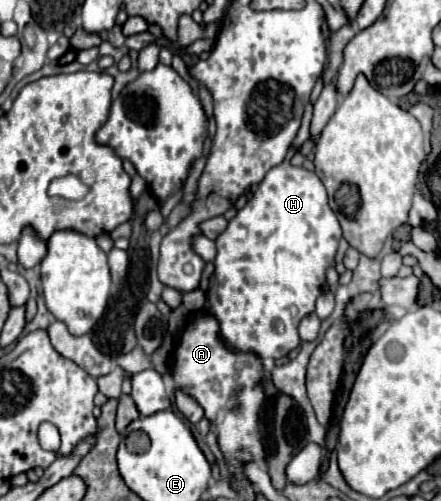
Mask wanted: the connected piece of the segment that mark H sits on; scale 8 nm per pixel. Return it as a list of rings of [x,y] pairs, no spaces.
[[[288,160],[272,168],[252,200],[238,210],[228,228],[216,238],[218,254],[214,258],[208,300],[226,342],[238,352],[256,354],[266,366],[272,366],[276,358],[288,356],[300,344],[298,322],[314,312],[314,302],[322,292],[326,268],[334,264],[340,238],[340,224],[336,224],[336,216],[328,208],[328,194],[320,178],[314,172],[292,166]]]

